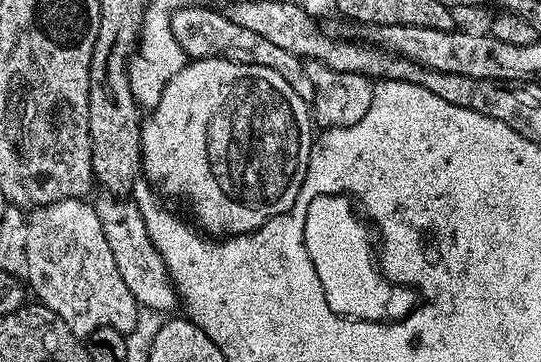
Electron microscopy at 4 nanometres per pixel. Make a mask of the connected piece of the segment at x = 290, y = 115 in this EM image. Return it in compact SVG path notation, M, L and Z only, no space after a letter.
M200 57L198 59L188 60L187 64L183 66L183 69L179 71L165 87L165 91L157 103L157 107L150 110L148 117L151 118L149 118L148 121L146 118L146 120L142 122L142 172L145 174L146 180L154 183L156 186L159 184L160 187L158 186L158 188L162 190L164 194L167 192L171 197L184 197L184 199L191 204L192 214L190 213L190 216L194 218L208 234L246 235L260 229L265 223L269 223L269 219L282 217L290 214L292 210L294 210L297 195L303 190L305 171L311 158L311 142L313 140L313 132L311 133L311 129L313 130L313 117L309 112L308 102L303 101L301 95L297 95L297 91L293 91L293 87L289 87L289 83L285 83L285 79L281 79L281 75L277 75L277 71L273 71L269 67L261 67L260 65L237 63L224 57Z

